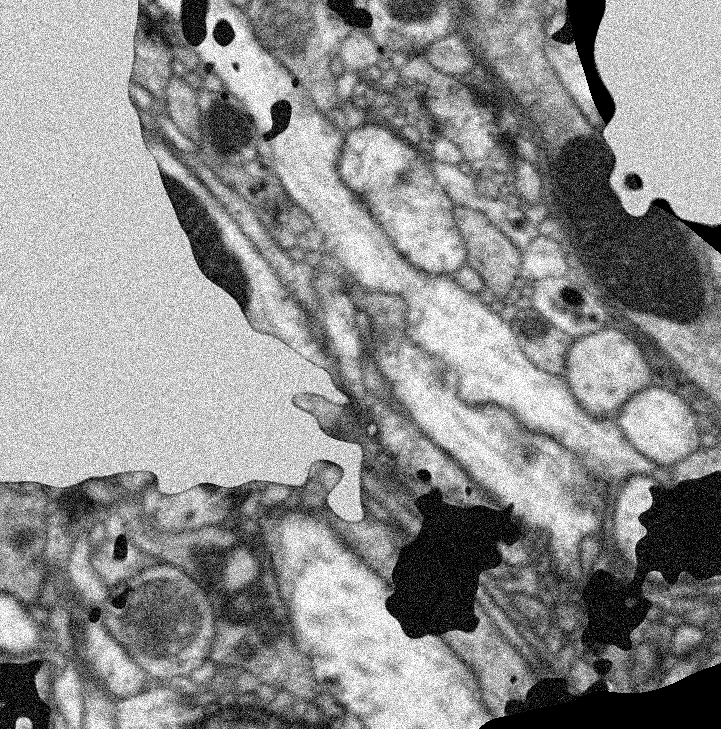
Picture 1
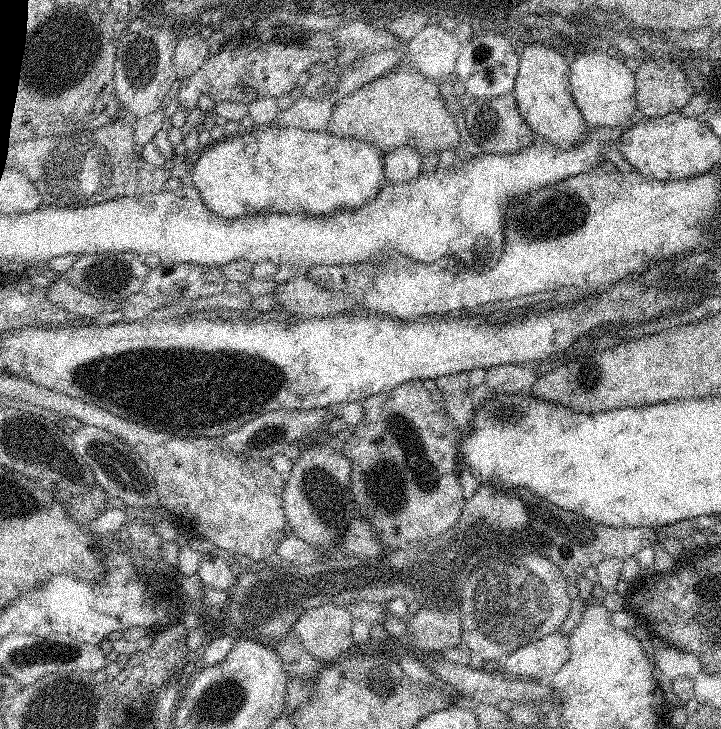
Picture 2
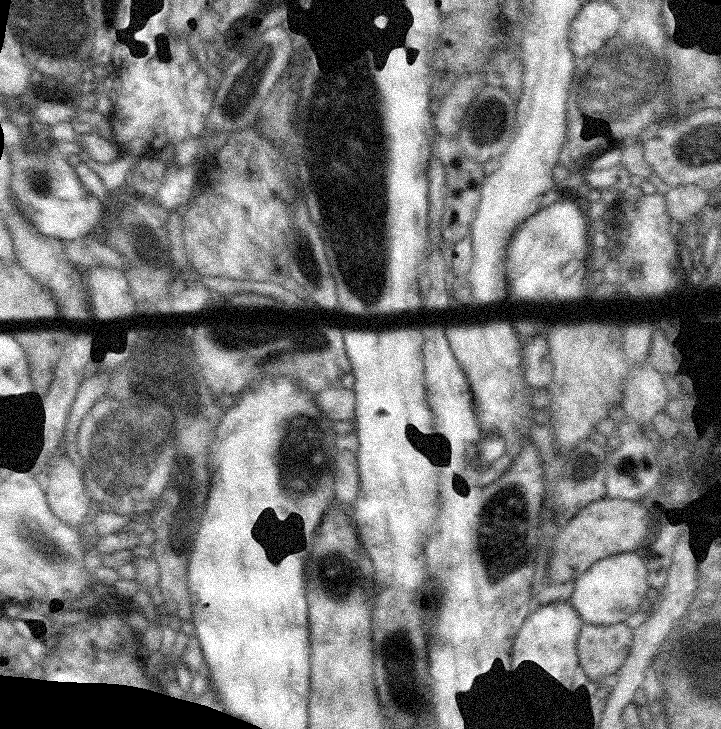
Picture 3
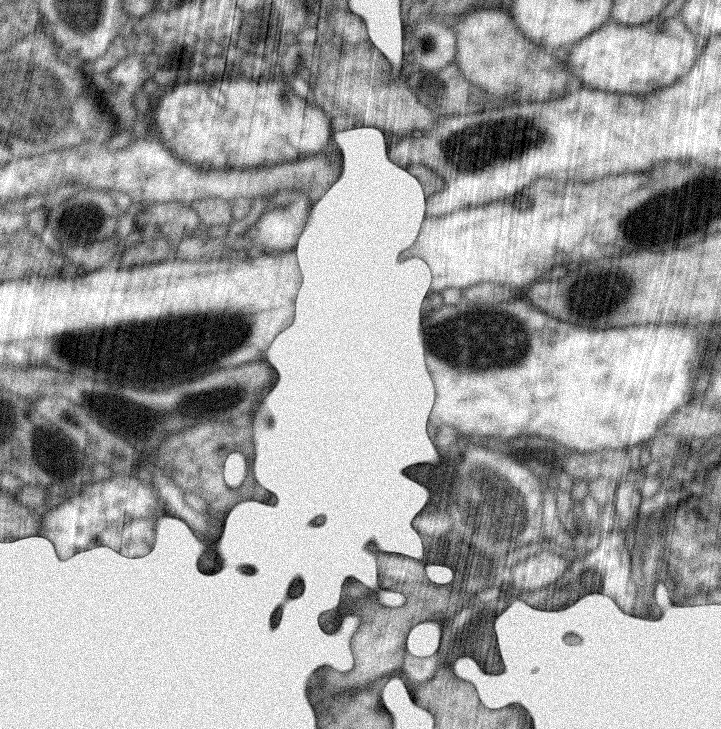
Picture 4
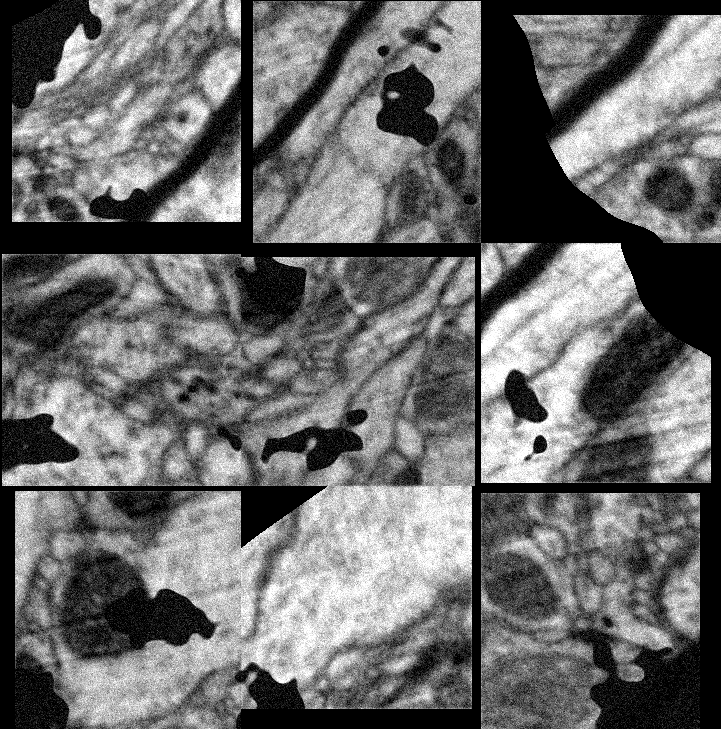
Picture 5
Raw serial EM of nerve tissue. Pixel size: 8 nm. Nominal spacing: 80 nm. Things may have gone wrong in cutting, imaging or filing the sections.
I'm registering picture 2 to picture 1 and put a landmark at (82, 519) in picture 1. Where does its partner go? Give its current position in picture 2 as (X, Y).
(398, 628)

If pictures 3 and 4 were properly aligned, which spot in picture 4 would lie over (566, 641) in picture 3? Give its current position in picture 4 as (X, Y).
(629, 36)

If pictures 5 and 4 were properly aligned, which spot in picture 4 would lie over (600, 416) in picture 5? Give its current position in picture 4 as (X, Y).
(639, 237)

